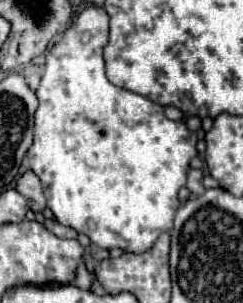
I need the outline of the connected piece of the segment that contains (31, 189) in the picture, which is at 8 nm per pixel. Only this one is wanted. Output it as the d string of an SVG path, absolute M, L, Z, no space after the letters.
M27 171L21 175L21 179L17 181L17 191L29 201L29 207L33 213L37 213L37 211L41 213L47 207L41 181L37 179L37 175L33 171Z

